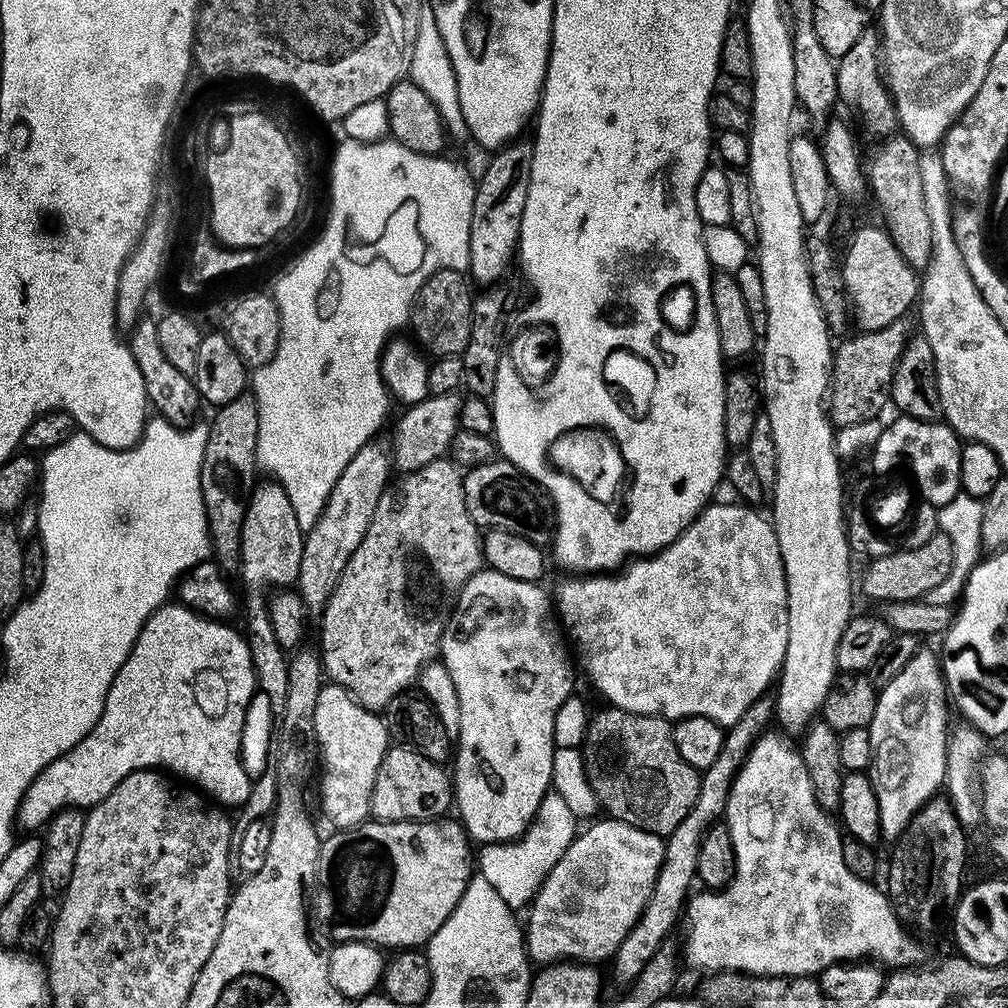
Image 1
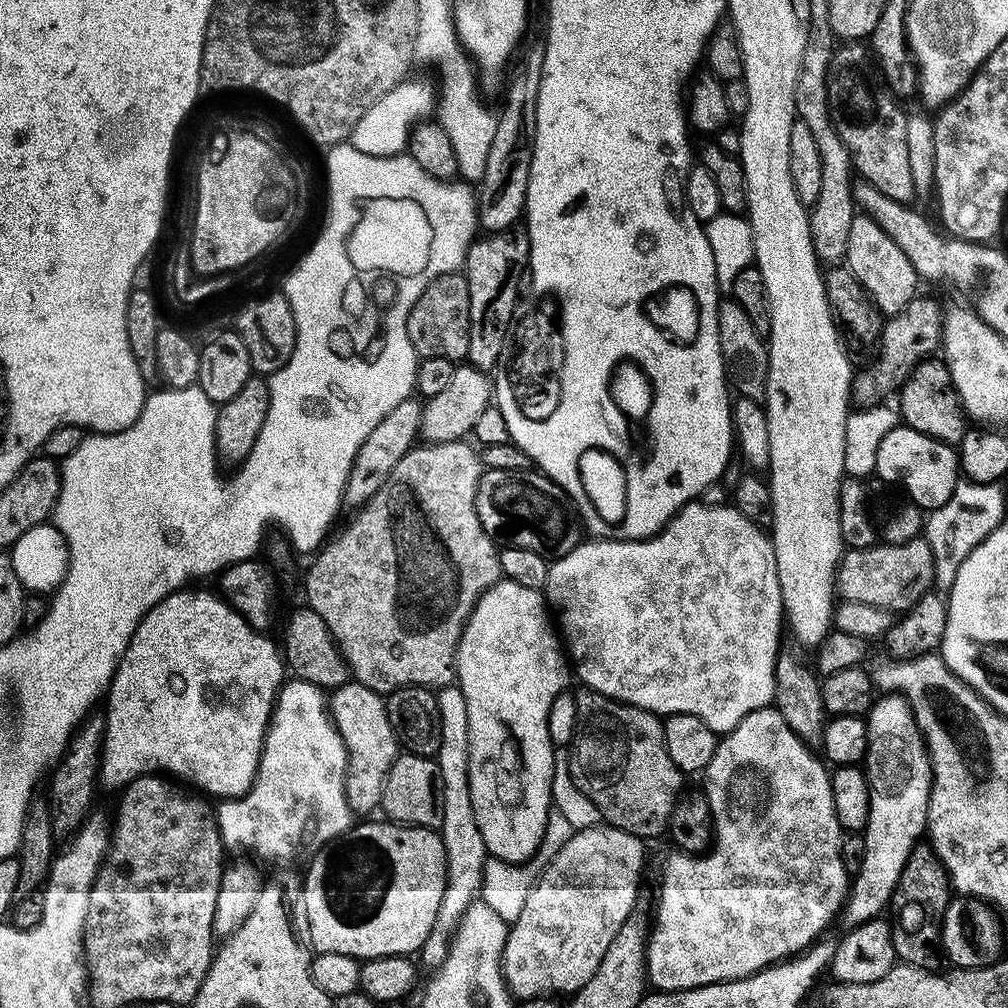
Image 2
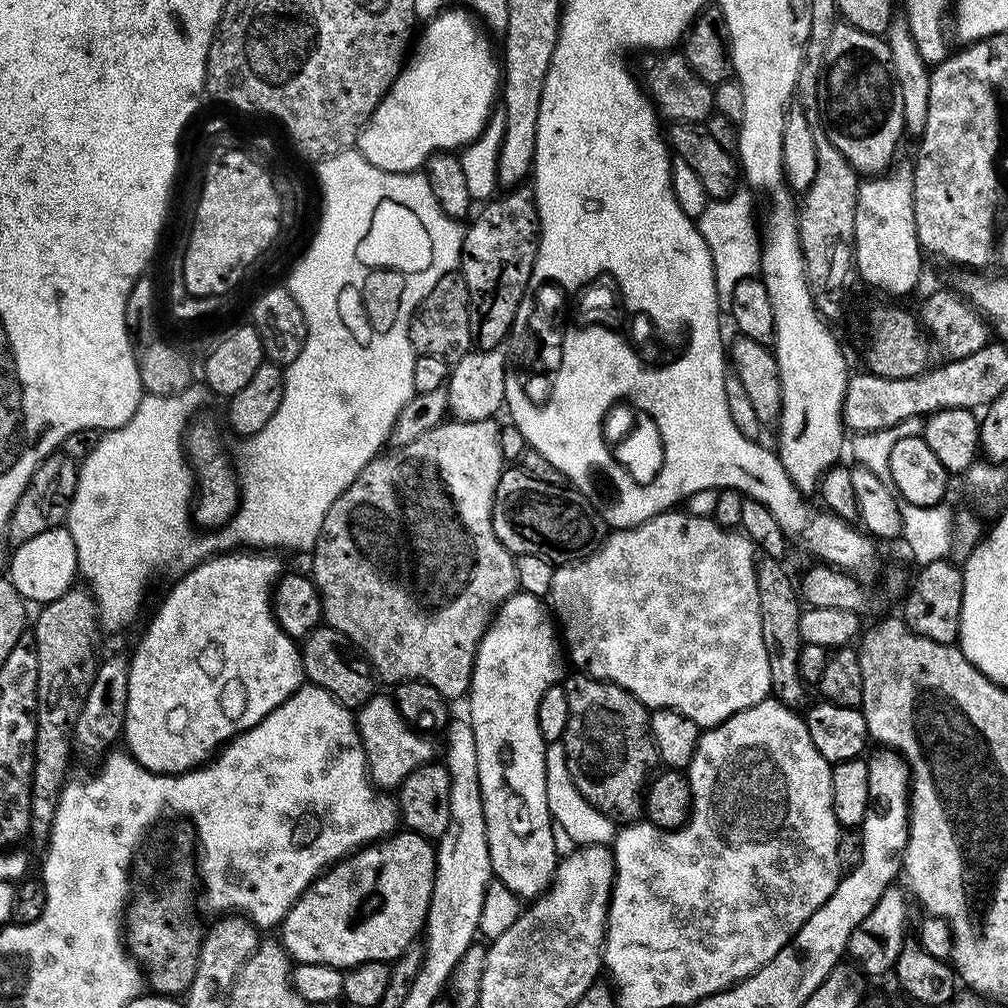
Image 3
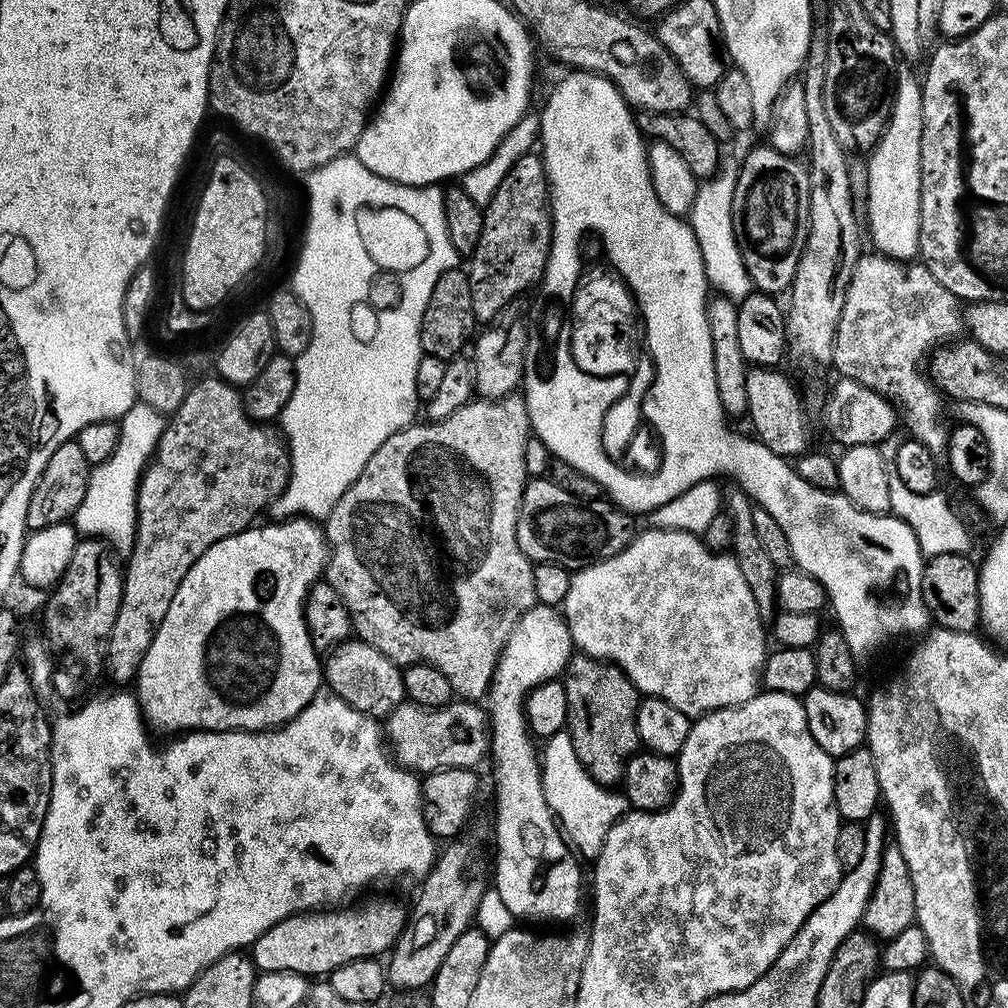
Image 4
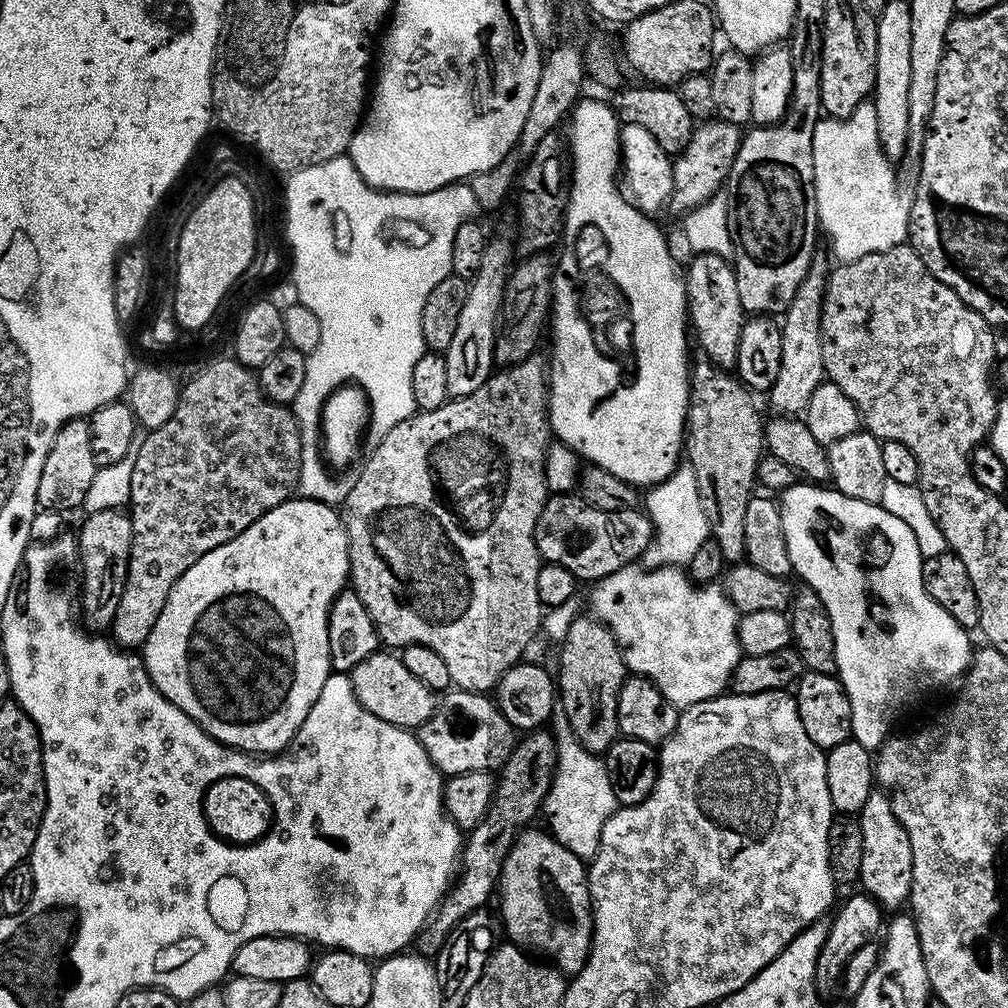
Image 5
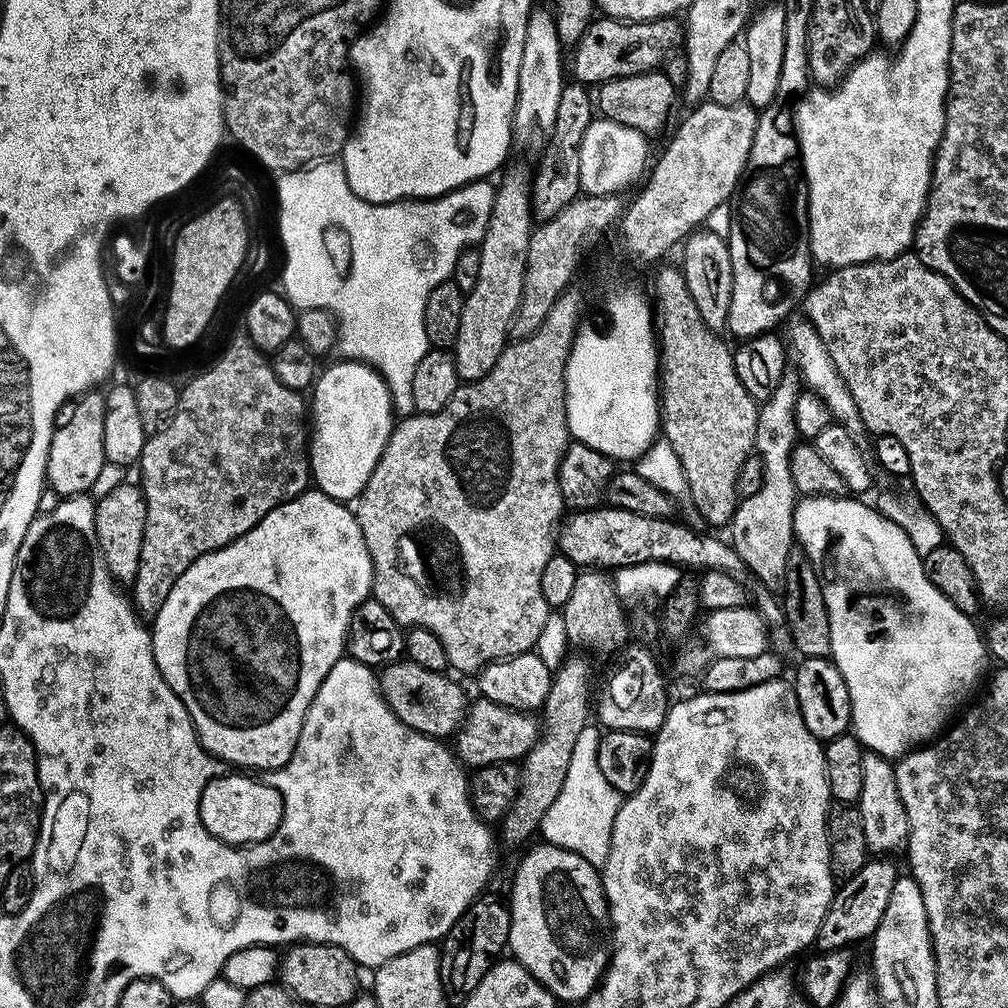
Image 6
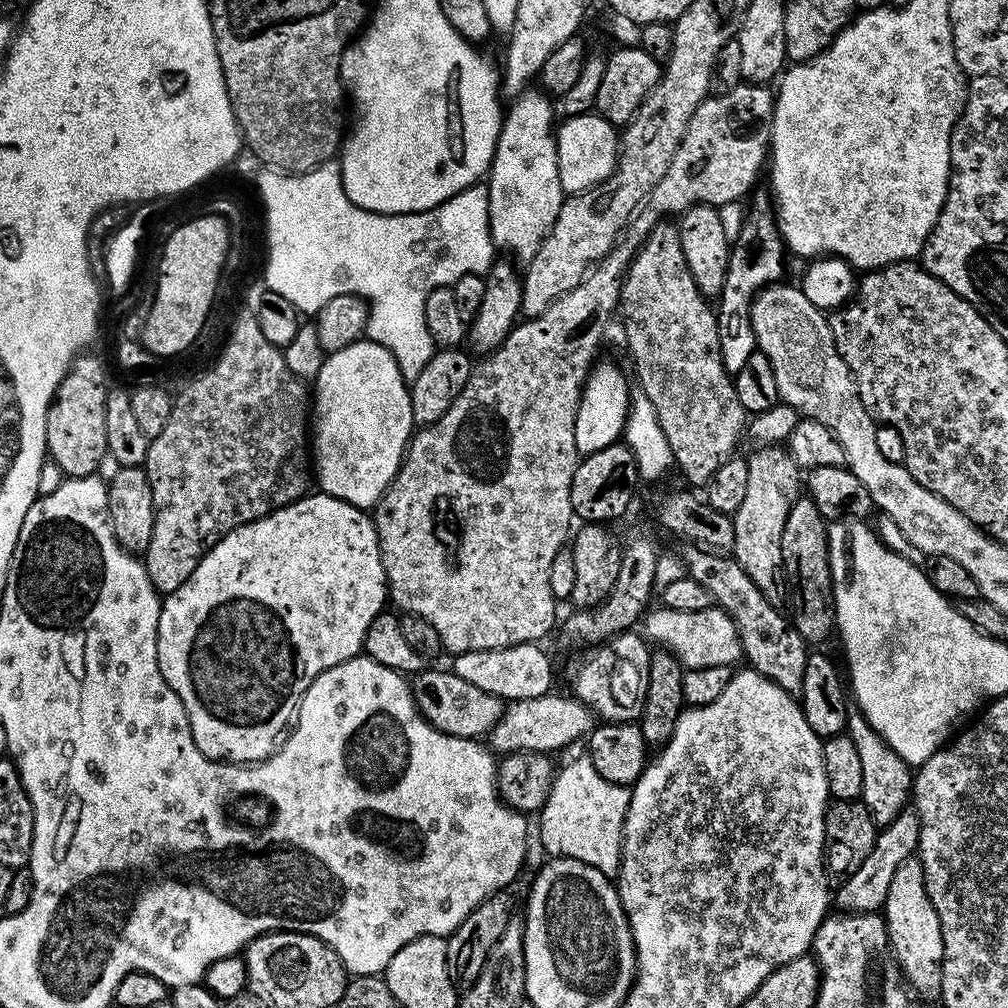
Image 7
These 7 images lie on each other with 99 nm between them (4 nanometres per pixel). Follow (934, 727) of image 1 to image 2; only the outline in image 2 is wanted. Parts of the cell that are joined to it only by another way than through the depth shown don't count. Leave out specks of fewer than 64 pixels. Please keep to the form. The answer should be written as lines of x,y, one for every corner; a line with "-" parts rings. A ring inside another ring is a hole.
899,694
881,695
868,709
866,719
868,749
862,767
870,789
870,814
862,833
862,866
854,874
842,909
845,929
877,919
883,913
880,911
891,905
898,878
912,849
921,843
928,827
928,803
932,789
932,764
907,700

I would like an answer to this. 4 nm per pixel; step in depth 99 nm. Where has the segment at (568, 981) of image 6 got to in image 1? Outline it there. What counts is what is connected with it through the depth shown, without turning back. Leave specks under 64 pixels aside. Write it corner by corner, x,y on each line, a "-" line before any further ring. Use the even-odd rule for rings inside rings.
481,570
476,572
466,583
459,596
454,601
454,607
444,626
444,633
440,639
439,659
443,660
446,670
450,670
450,679
458,690
458,706
462,706
462,722
460,734
454,740
454,764
456,773
451,773
452,795
454,797
454,812
465,832
477,845
503,844
506,840
517,840
530,826
542,798
552,788
552,759
556,753
554,742
554,714
558,714
558,706
566,702
566,698
573,695
572,664
569,649
566,647
565,637
562,635
561,625
554,615
554,604
546,593
540,589
539,583
530,580
510,578
501,572

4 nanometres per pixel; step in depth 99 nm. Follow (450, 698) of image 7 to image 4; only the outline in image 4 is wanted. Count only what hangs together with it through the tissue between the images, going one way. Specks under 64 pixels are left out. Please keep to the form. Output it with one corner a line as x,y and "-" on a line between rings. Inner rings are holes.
359,638
343,640
323,657
322,680
331,695
342,698
342,702
354,710
373,718
388,717
406,700
401,665
386,658
382,650
374,650
374,646

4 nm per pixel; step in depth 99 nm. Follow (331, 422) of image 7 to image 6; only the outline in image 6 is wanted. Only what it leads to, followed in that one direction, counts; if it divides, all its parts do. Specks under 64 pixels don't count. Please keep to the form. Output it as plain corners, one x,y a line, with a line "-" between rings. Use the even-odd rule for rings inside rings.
346,359
339,363
330,365
325,372
323,369
310,392
310,476
315,487
330,498
352,502
359,497
366,482
370,482
370,474
374,474
374,468
386,450
394,427
394,409
388,383
371,364

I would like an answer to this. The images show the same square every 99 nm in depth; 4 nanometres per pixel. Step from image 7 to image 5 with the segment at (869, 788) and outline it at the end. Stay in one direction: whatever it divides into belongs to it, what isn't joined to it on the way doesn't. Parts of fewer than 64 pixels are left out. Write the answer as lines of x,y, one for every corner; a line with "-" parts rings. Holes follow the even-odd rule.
874,790
870,798
866,798
866,806
858,813
860,829
862,830
862,870
858,881
859,887
880,903
885,913
892,914
909,903
912,895
912,875
914,874
914,850
910,850
910,834
906,834
906,826
898,822
894,814
894,806
888,793

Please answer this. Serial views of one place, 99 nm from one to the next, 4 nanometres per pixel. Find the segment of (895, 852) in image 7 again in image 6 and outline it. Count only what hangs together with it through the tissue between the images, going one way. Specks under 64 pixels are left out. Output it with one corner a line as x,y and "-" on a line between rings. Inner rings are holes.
870,858
858,870
858,874
847,877
832,893
832,901
826,910
826,918
822,918
822,926
816,935
815,947
821,953
836,952
847,949
850,944
859,940
871,941
878,930
878,922
882,922
882,914
890,902
890,893
894,890
894,882
898,869
892,858

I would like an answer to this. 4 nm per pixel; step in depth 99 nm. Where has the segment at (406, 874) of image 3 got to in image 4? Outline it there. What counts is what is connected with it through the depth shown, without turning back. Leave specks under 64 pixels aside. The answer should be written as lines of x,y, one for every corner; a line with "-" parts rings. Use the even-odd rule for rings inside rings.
376,896
365,904
356,904
353,908
336,906
331,910
313,910
295,916
287,916
282,922
270,926
250,945
252,963
260,972
277,972
290,970
309,978
324,978
335,968
346,962
354,962
358,958
380,958
385,955
402,934
406,919
406,908
388,896

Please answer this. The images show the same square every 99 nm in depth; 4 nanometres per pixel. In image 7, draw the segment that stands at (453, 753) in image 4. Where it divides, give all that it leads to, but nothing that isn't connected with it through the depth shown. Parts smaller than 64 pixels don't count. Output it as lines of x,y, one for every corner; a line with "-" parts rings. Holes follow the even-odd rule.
549,694
538,698
526,698
525,700
513,700
505,703
502,718
488,731
486,744
493,753
507,754
510,752
547,752
556,754
559,748
572,744
575,740
583,741
594,727
594,716
587,704
573,695
556,696

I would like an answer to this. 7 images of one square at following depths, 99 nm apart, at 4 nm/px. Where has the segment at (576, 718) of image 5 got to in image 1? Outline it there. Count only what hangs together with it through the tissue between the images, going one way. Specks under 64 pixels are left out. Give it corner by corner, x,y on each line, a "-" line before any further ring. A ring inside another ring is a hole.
604,706
600,713
593,715
588,721
588,733
582,745
584,753
584,769
588,775
590,786
596,795
596,803
604,808
613,820
621,820
643,832
666,838
690,814
694,802
698,798
701,773
691,768
678,754
678,746
672,741
673,725
663,716
647,716
634,714
621,708

